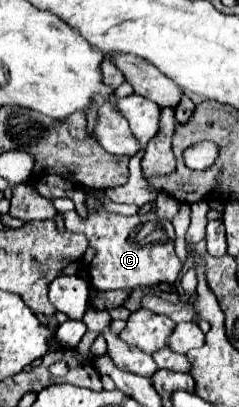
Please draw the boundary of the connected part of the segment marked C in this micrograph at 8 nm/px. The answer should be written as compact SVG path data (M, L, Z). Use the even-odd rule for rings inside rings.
M76 210L64 214L65 229L71 232L83 233L87 236L89 244L97 250L93 262L89 264L89 276L91 284L99 290L133 290L139 286L155 286L155 284L175 284L179 278L183 264L175 254L175 230L169 220L159 218L155 212L143 214L143 216L121 216L111 214L105 210L89 212L87 218L81 218Z

